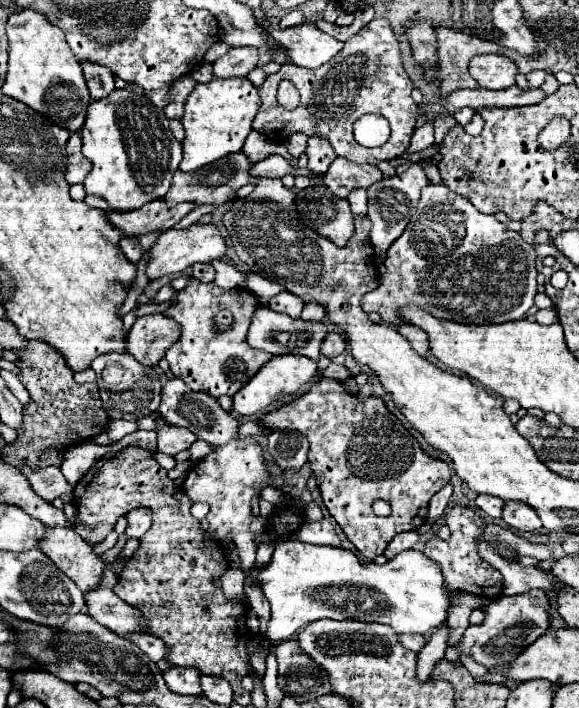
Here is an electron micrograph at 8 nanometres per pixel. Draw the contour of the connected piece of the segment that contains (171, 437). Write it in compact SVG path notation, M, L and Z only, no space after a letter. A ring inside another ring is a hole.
M153 416L153 420L157 424L157 436L159 436L157 450L181 452L181 450L187 450L197 440L197 436L193 432L189 432L185 428L179 428L179 426L165 424L161 420L161 416Z

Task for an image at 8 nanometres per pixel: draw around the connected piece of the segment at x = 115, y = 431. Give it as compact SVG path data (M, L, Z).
M111 420L105 428L105 432L113 444L119 442L125 434L131 434L135 430L137 430L137 422L127 422L127 420Z

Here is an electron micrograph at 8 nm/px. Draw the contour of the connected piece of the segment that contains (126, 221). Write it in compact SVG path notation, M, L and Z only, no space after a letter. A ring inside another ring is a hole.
M153 200L143 208L129 210L129 212L115 212L109 210L109 220L115 228L123 230L125 236L141 236L153 230L169 230L173 228L175 210L165 208L165 200Z

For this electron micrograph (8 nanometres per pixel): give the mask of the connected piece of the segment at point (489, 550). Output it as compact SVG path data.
M477 542L477 552L485 562L493 564L493 568L501 572L505 596L517 596L535 588L549 590L549 586L555 586L539 568L521 566L517 560L505 560L489 542Z

